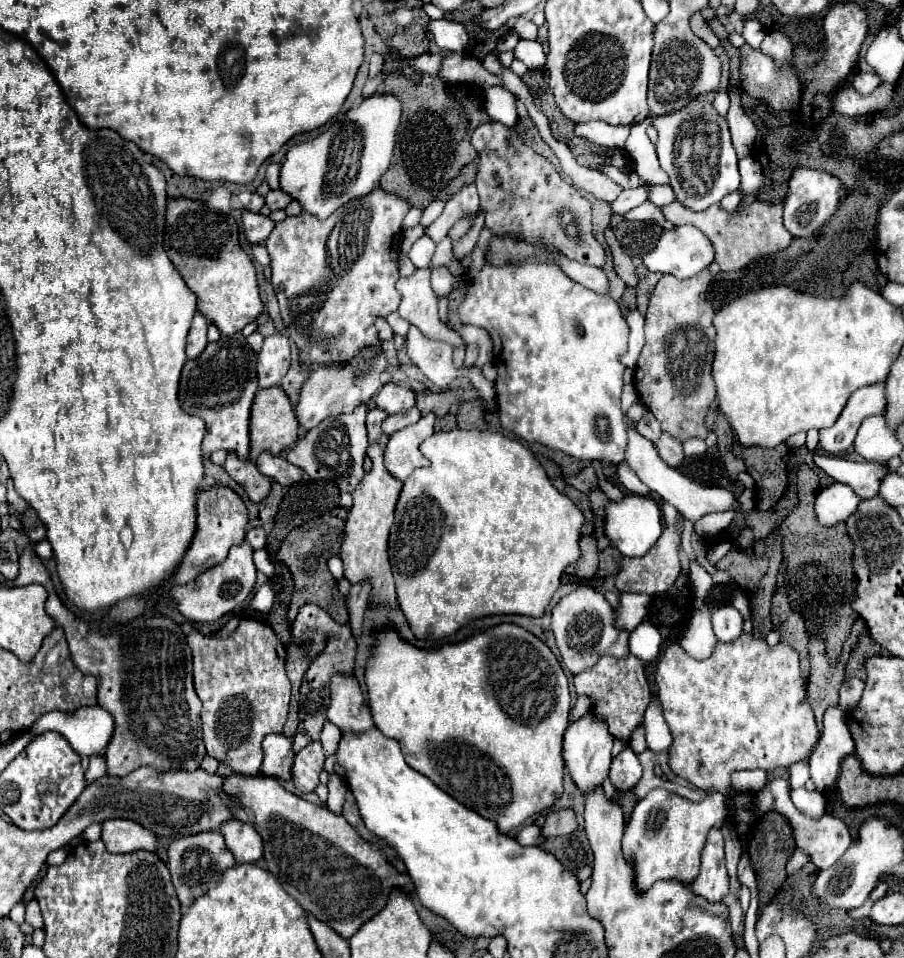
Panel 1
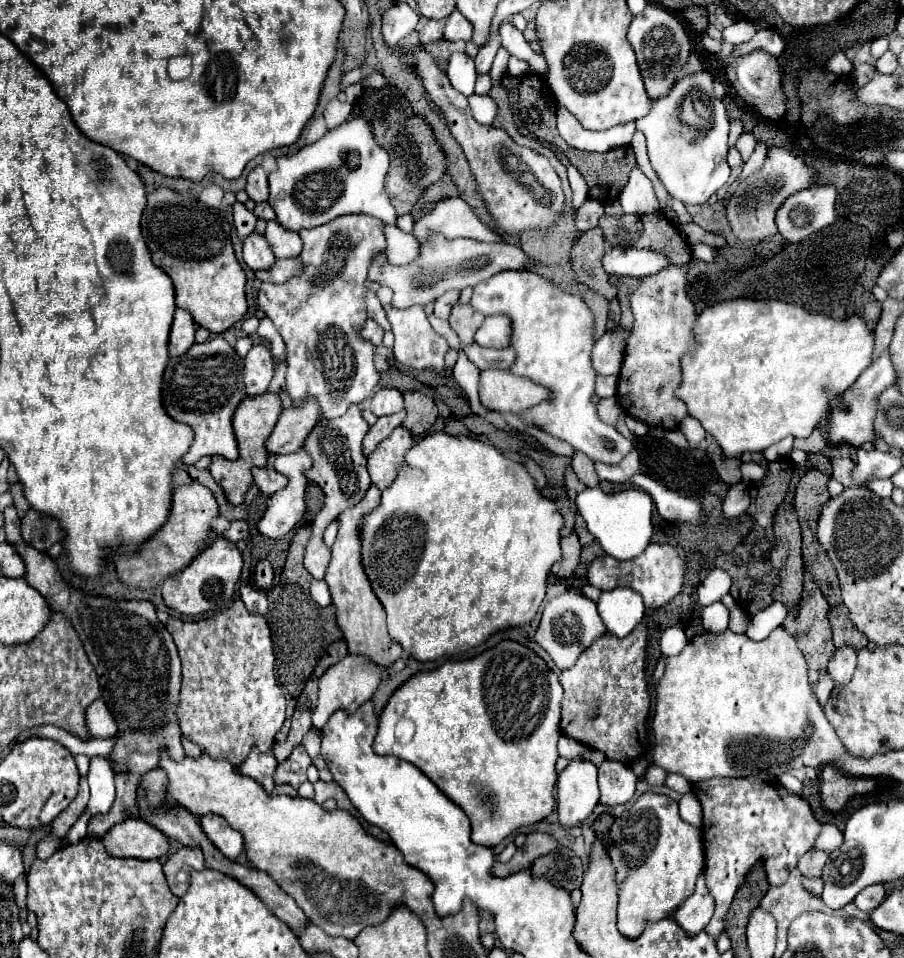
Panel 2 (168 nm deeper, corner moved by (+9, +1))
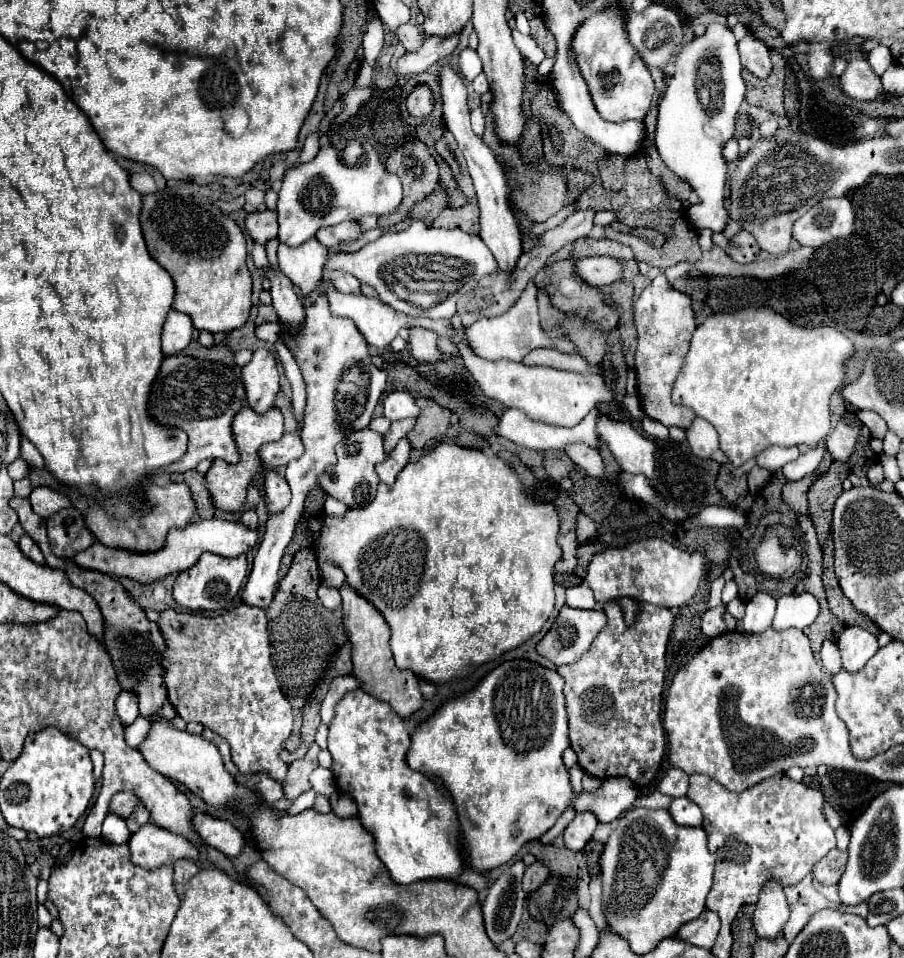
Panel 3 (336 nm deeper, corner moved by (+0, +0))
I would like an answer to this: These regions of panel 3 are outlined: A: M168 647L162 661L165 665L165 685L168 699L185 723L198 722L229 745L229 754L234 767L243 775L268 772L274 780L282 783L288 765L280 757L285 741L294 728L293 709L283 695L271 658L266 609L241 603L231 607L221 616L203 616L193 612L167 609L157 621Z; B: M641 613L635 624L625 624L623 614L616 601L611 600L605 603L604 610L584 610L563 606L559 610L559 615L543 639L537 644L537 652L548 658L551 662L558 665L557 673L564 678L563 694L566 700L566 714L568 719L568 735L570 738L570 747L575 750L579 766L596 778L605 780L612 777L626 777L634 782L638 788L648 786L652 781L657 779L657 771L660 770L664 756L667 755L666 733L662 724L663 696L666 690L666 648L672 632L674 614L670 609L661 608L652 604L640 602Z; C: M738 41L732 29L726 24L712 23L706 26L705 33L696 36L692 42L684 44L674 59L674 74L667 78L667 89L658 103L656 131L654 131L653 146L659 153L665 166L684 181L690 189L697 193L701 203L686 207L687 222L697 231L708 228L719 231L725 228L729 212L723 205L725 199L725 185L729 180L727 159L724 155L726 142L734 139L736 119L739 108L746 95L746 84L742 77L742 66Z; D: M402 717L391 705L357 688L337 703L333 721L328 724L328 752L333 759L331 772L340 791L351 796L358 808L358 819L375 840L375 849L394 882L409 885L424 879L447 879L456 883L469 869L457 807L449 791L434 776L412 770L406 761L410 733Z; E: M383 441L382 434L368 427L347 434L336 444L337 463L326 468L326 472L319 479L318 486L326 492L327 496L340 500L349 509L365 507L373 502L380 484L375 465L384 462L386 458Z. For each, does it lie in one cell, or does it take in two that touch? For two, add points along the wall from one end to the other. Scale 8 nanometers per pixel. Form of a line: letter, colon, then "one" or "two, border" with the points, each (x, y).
A: one
B: two, border (604, 610), (605, 625), (592, 640), (588, 650), (575, 661), (558, 665)
C: one
D: one
E: one

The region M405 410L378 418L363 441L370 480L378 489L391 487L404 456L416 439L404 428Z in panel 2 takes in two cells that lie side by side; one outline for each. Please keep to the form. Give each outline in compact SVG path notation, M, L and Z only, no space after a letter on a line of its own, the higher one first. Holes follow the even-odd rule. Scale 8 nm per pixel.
M403 410L399 411L399 413L392 413L392 415L378 418L375 425L370 426L370 430L363 441L365 455L370 456L371 453L375 452L380 442L384 441L388 436L391 436L392 431L403 426L406 416L407 413Z
M404 426L396 428L391 436L380 442L375 452L367 456L371 483L381 490L391 487L396 479L397 470L405 464L404 456L415 442L416 439Z

